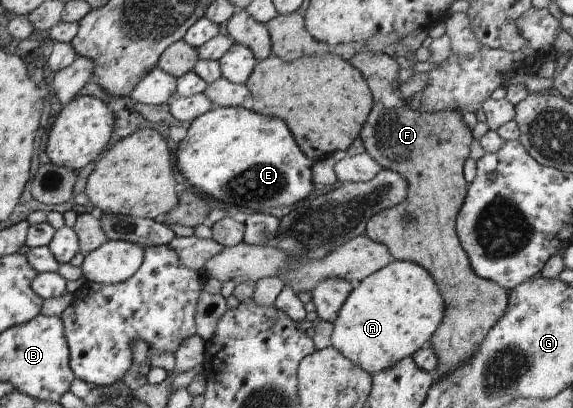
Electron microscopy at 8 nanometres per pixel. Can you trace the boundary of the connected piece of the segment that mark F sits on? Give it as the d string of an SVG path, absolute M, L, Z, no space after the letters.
M385 51L360 52L350 57L349 62L351 63L351 66L355 67L360 72L360 75L364 78L372 98L372 107L370 113L368 113L366 116L366 119L364 120L358 135L359 138L363 141L363 148L366 152L368 152L368 155L370 155L370 157L376 161L376 163L381 165L381 169L399 173L406 180L408 187L406 197L398 205L379 211L375 216L372 216L366 222L364 232L366 232L366 237L370 238L372 241L384 245L394 260L408 260L421 265L421 267L429 273L430 277L437 285L437 288L440 290L445 305L443 318L440 320L440 323L437 325L437 328L434 330L434 333L431 335L428 343L437 357L437 367L434 369L433 376L437 379L440 379L444 374L451 372L454 368L457 368L460 364L463 364L463 361L467 360L468 356L471 356L471 353L479 346L479 343L483 341L484 336L486 333L488 333L488 330L496 323L496 321L499 320L499 317L503 315L504 308L506 307L508 301L507 290L502 289L500 285L494 283L493 281L478 277L472 271L466 252L461 248L458 238L456 237L455 217L458 213L459 207L462 205L468 184L466 183L463 176L463 163L468 159L468 145L470 145L470 142L473 140L472 132L471 129L468 129L468 127L462 121L462 112L454 110L440 110L439 112L428 113L424 111L418 111L418 109L412 110L408 108L404 101L398 98L398 77L396 77L396 75L398 75L398 67L396 67L396 63L390 59L390 56L388 56Z

